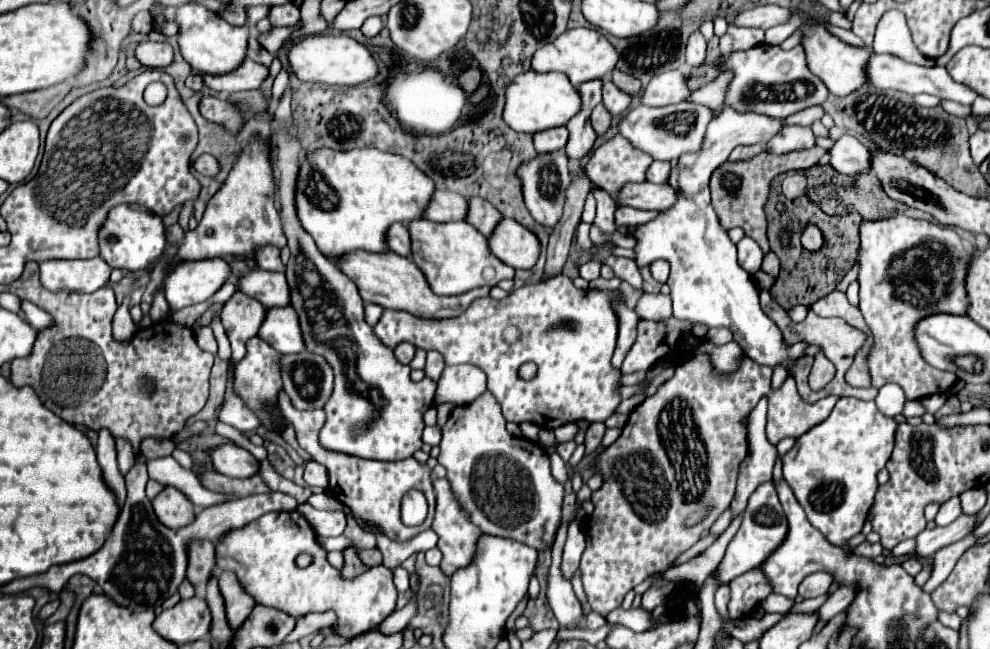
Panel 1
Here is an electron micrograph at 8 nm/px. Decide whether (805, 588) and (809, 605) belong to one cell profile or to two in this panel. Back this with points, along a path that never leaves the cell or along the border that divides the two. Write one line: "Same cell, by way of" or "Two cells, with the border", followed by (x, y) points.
Two cells, with the border (804, 599), (814, 599), (827, 594), (830, 591), (832, 582), (834, 580)

